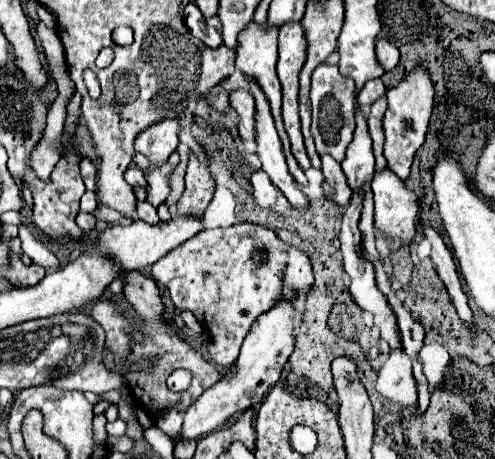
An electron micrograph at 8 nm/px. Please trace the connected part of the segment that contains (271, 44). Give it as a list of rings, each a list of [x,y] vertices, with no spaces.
[[[251,22],[241,34],[239,34],[239,48],[237,48],[237,70],[241,70],[243,74],[247,74],[249,78],[253,78],[259,88],[265,92],[267,100],[269,100],[269,106],[271,106],[271,114],[273,114],[273,120],[275,120],[275,128],[281,136],[281,142],[283,142],[283,152],[285,152],[285,158],[287,158],[287,166],[289,166],[289,172],[291,176],[295,178],[297,184],[301,186],[307,186],[307,176],[303,174],[301,166],[297,164],[295,156],[291,154],[291,144],[289,144],[289,138],[287,138],[287,132],[283,128],[283,120],[281,120],[281,84],[279,84],[279,78],[277,78],[277,72],[275,72],[275,64],[277,64],[277,30],[271,28],[267,30],[265,26],[259,26],[255,22]]]

